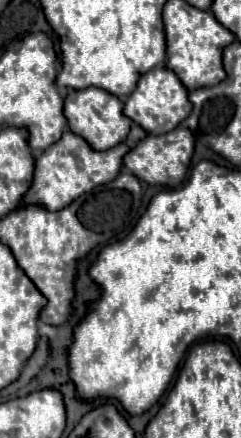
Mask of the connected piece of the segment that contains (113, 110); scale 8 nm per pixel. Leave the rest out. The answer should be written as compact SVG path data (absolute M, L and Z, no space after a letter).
M88 87L82 91L68 91L64 99L64 117L68 121L68 129L80 135L94 151L106 151L116 147L120 141L126 139L132 121L124 117L122 103L118 97L106 93L98 87Z

